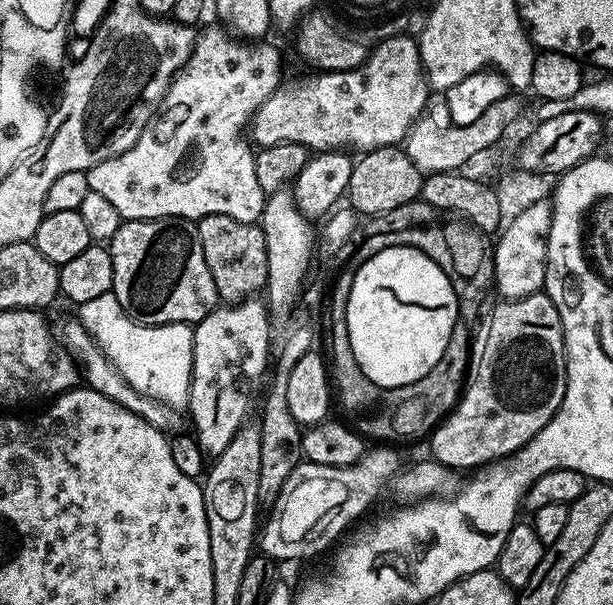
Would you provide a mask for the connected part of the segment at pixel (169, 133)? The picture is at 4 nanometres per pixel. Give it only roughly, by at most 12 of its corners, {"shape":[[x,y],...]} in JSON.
{"shape":[[203,27],[131,148],[85,172],[123,220],[261,221],[244,129],[282,56]]}

